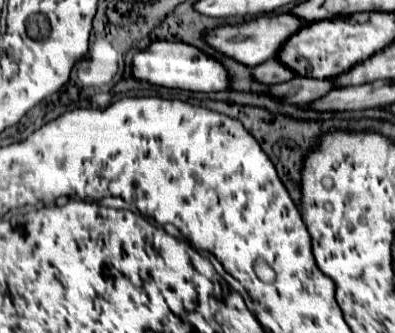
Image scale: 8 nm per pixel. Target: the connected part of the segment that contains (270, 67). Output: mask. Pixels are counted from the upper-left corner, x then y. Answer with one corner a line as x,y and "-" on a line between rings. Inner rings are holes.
272,58
272,60
266,60
264,64
254,68
254,78
268,86
274,86
274,84
282,84
286,80
294,80
294,78
298,78
298,74
290,72
290,68
282,66
280,60

